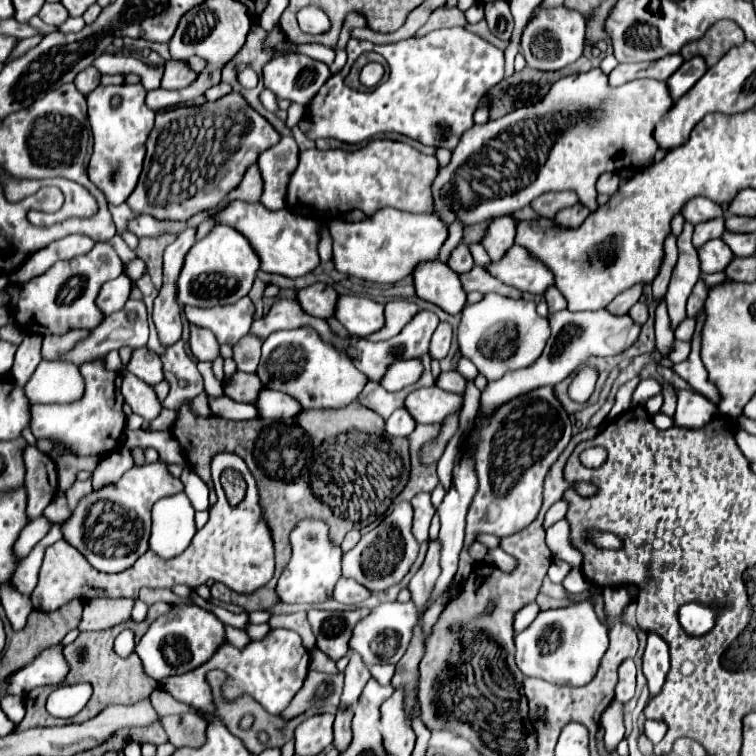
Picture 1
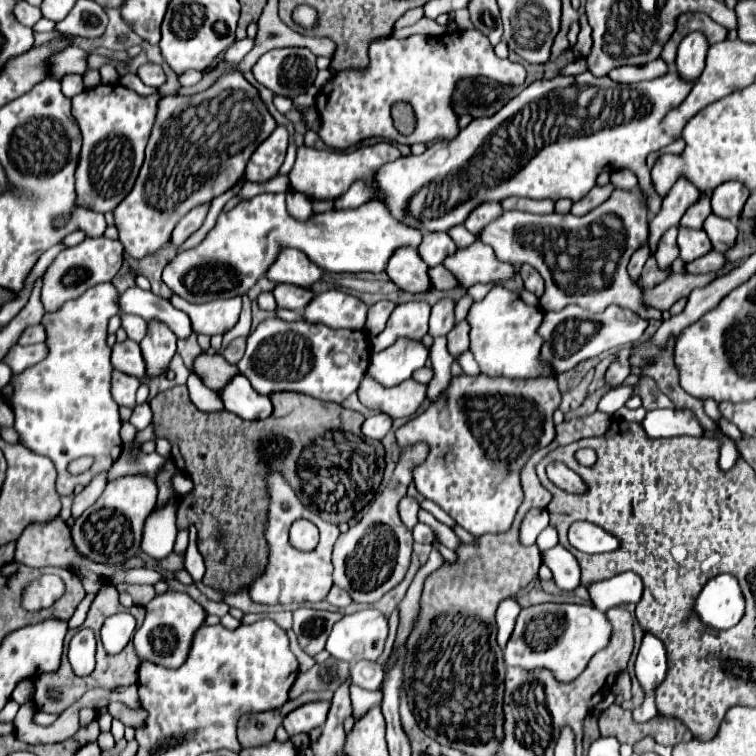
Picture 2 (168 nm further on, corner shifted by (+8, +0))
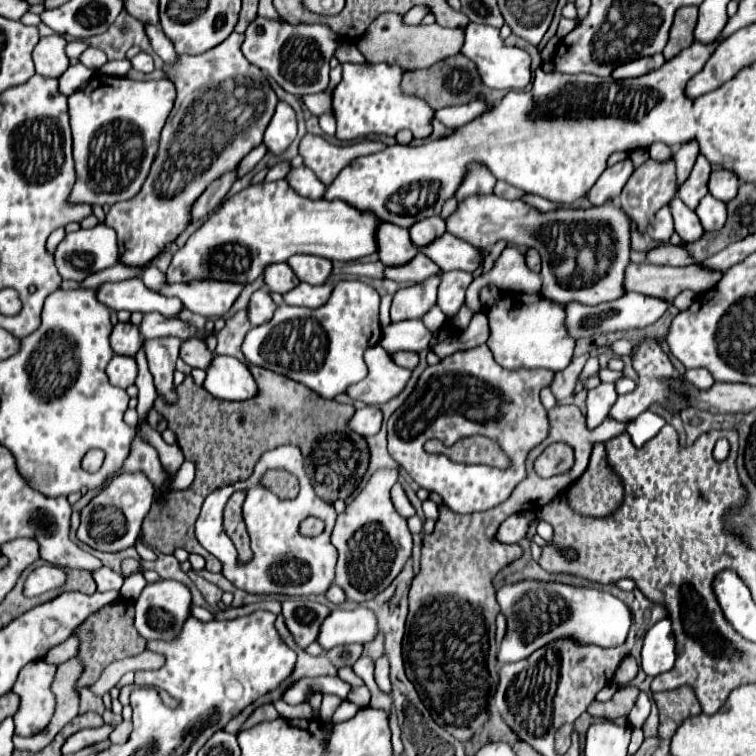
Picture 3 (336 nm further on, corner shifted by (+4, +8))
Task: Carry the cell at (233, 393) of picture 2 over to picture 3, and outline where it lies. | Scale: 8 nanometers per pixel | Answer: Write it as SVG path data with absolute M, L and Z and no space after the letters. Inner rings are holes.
M215 356L207 366L203 388L219 400L247 400L257 394L249 368L231 356Z

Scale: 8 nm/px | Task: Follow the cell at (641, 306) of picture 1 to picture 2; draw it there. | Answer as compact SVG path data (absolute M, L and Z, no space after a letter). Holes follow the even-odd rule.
M729 262L721 272L715 272L715 274L697 274L697 276L693 276L693 274L675 274L673 272L659 286L643 292L643 306L665 312L665 310L669 310L673 306L673 302L677 302L679 298L687 296L693 288L705 286L707 282L711 282L717 276L727 274L735 266L737 266L737 262Z

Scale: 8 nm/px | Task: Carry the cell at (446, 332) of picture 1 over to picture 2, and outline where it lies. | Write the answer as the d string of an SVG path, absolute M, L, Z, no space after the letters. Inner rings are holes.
M441 300L431 308L431 320L429 320L429 334L431 338L447 336L447 332L453 328L453 308L455 304L451 300Z

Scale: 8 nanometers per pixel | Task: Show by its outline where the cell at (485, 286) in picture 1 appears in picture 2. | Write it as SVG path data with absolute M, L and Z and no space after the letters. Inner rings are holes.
M435 266L435 268L429 268L429 274L431 274L431 282L437 290L453 290L453 288L459 288L459 280L455 278L455 274L451 274L445 266Z

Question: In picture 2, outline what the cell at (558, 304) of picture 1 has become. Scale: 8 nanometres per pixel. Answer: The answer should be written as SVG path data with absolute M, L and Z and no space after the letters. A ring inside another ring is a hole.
M521 266L519 274L521 274L523 282L525 282L525 288L527 288L529 292L533 292L537 298L541 298L543 292L545 292L545 284L543 284L541 274L539 274L535 268L531 268L531 266Z

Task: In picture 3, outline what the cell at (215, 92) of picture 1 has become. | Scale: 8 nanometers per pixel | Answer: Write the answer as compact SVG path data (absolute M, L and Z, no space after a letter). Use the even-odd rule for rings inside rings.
M145 22L143 26L145 26L145 34L147 34L147 38L149 38L151 46L153 46L153 52L155 52L165 64L175 62L175 60L177 60L177 54L175 54L175 50L173 50L171 40L167 40L167 36L163 34L161 26L155 26L155 24L149 24L149 22Z

